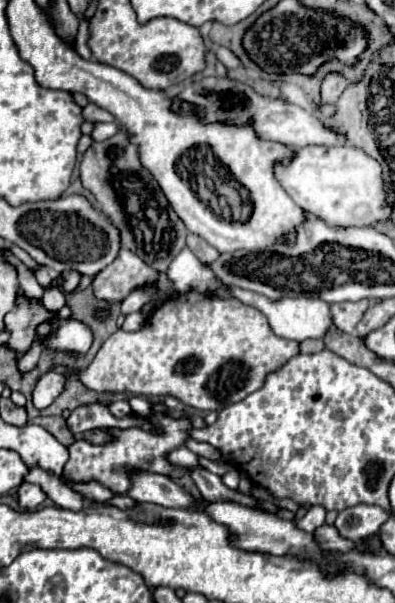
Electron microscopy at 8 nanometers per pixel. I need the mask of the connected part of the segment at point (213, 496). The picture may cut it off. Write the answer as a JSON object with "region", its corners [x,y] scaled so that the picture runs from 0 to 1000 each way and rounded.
{"region":[[[511,773],[486,776],[486,779],[481,779],[481,789],[486,789],[486,796],[496,799],[506,819],[511,819],[522,829],[592,829],[592,833],[608,833],[608,836],[618,836],[618,839],[648,839],[648,829],[643,829],[643,826],[613,823],[608,816],[572,809],[572,806],[562,803],[557,789],[527,783],[527,779],[511,776]]]}

